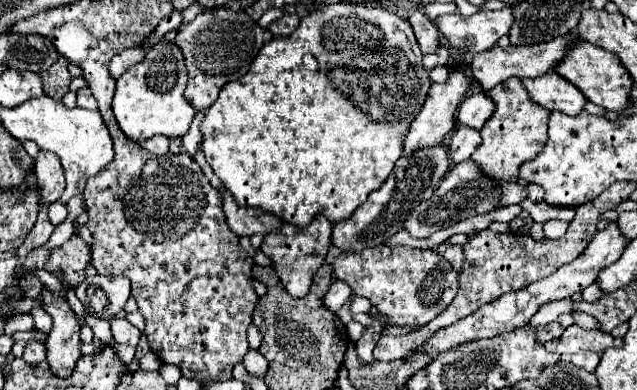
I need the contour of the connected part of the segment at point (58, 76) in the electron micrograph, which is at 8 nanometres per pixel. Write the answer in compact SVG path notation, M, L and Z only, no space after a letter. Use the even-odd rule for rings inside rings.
M59 58L49 70L41 72L43 92L45 92L49 98L57 100L57 102L61 102L63 94L69 92L71 76L69 76L69 72L67 72L67 66L69 66L67 58Z

